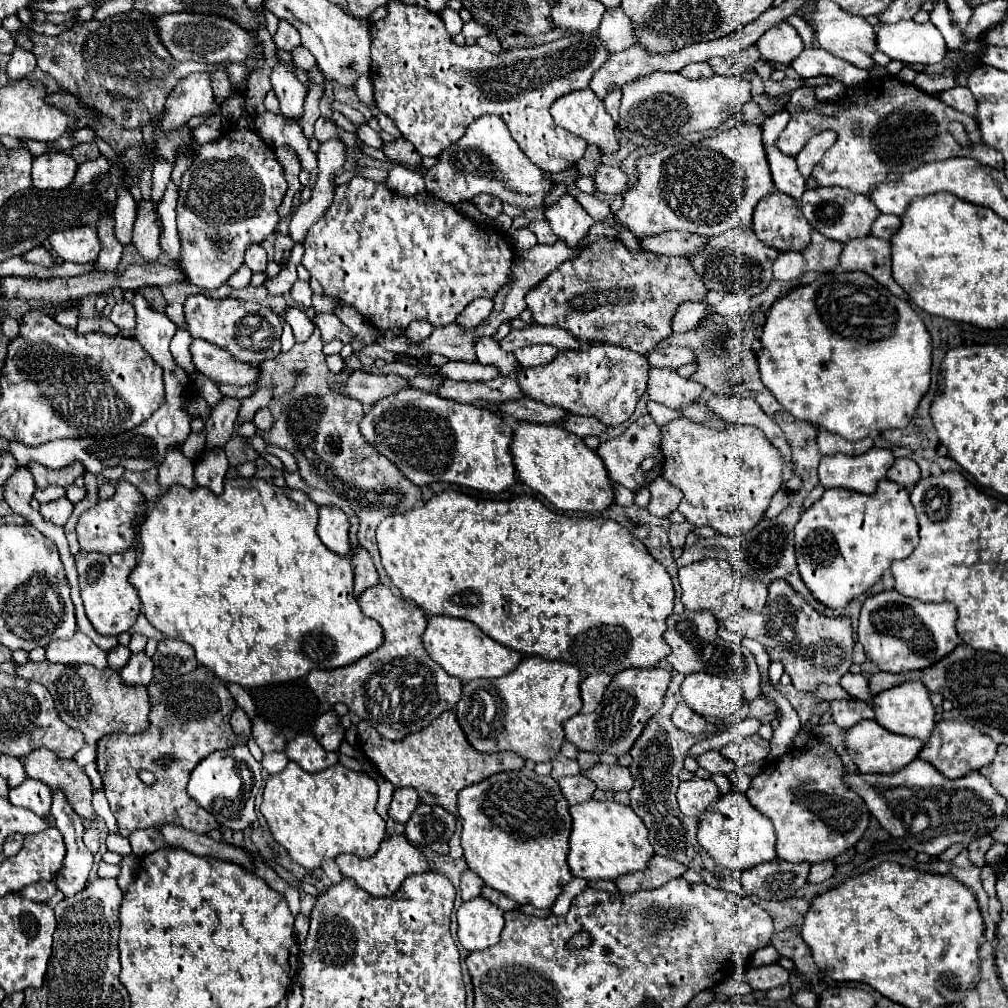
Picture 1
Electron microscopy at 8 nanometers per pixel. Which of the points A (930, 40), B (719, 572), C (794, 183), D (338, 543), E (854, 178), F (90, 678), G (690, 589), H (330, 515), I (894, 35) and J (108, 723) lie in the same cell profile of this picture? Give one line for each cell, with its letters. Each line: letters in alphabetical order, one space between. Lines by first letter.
A I
B G
C
D H
E
F J

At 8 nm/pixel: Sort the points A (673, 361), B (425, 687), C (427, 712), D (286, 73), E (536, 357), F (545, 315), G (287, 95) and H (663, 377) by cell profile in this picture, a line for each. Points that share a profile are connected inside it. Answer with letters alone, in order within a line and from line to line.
A
B C
D G
E
F
H

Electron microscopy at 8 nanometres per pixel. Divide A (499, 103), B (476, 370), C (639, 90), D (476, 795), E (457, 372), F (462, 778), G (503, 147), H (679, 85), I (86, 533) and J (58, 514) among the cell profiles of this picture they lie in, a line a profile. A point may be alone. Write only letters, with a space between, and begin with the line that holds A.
A
B E
C H
D
F
G
I
J

